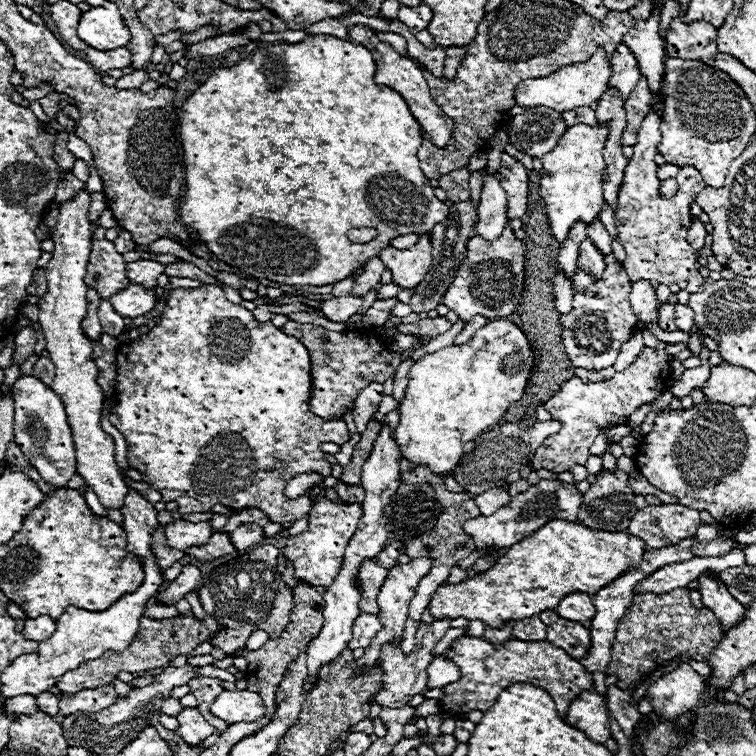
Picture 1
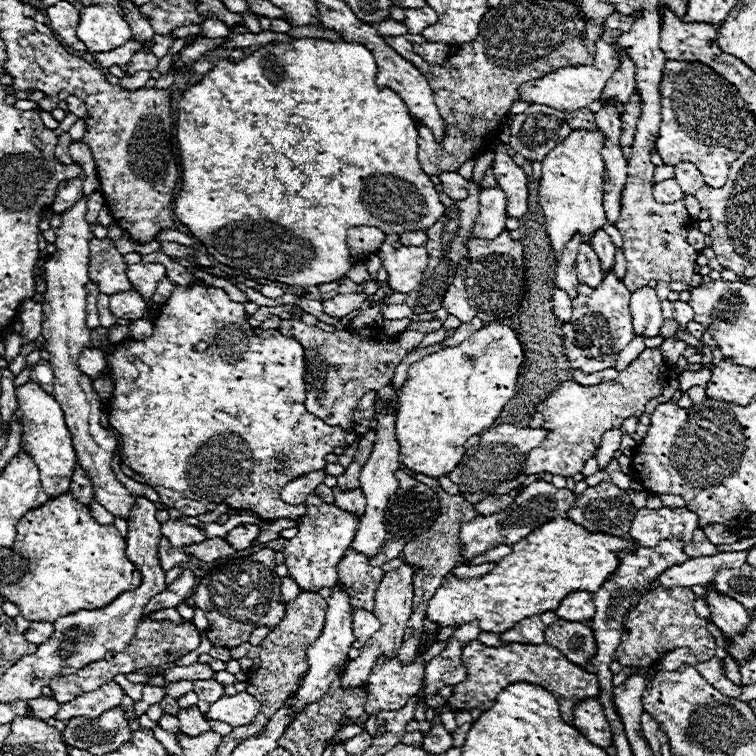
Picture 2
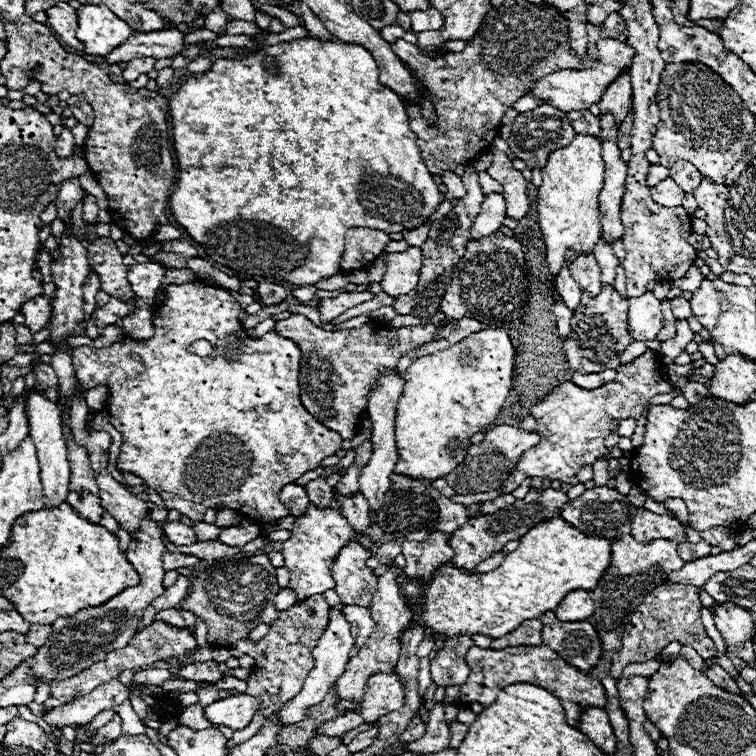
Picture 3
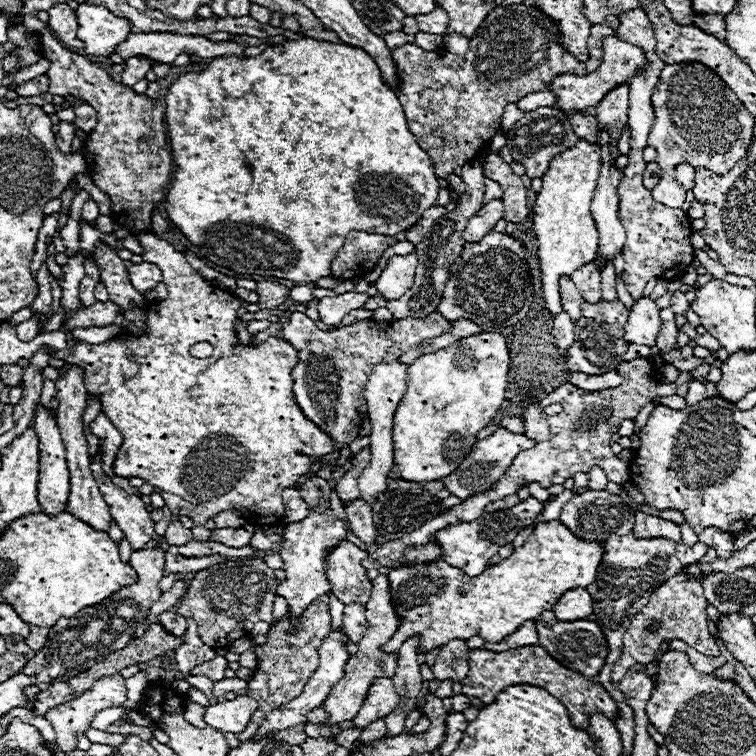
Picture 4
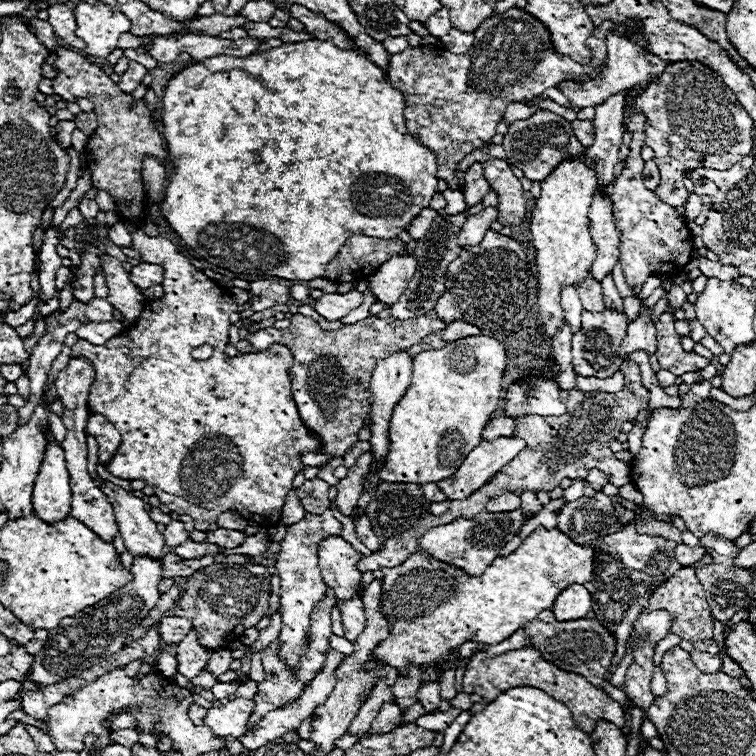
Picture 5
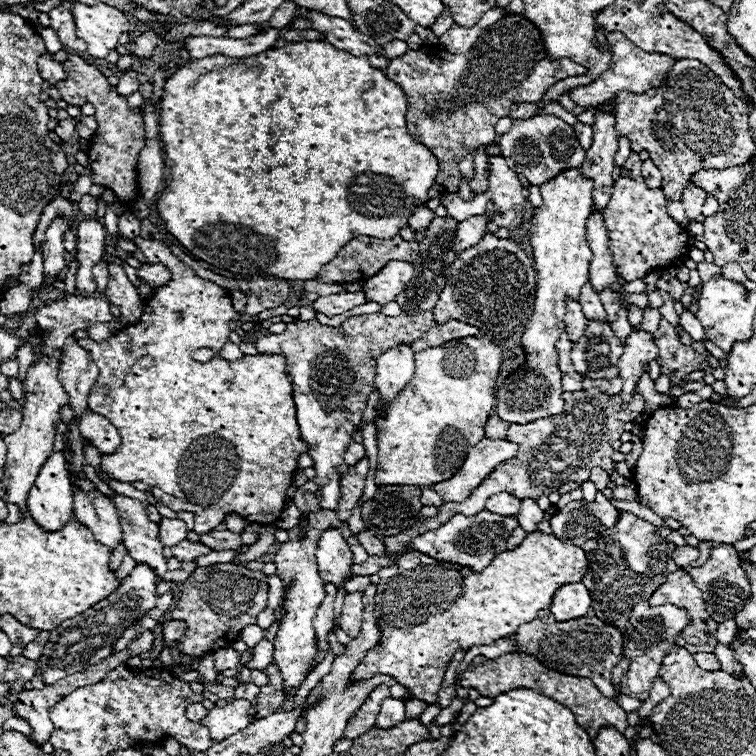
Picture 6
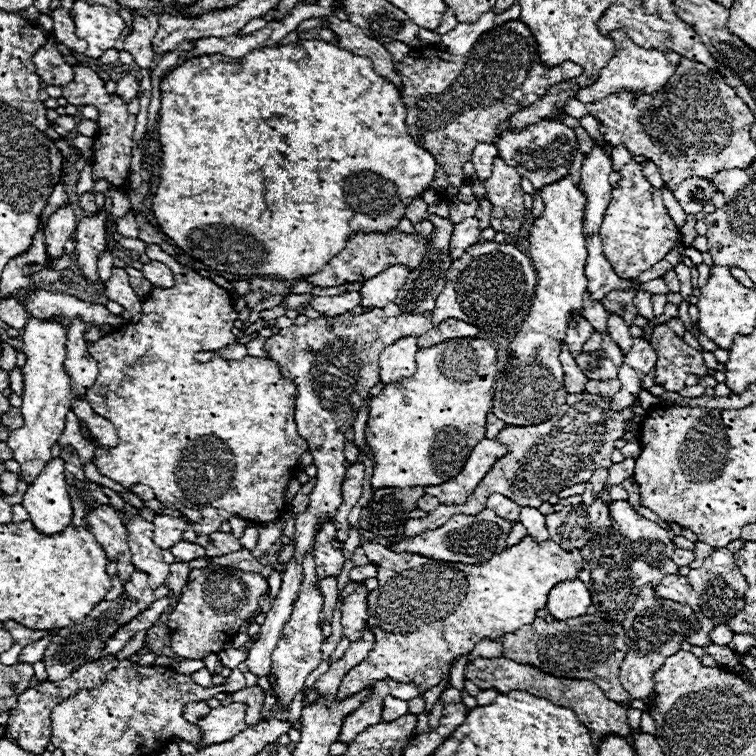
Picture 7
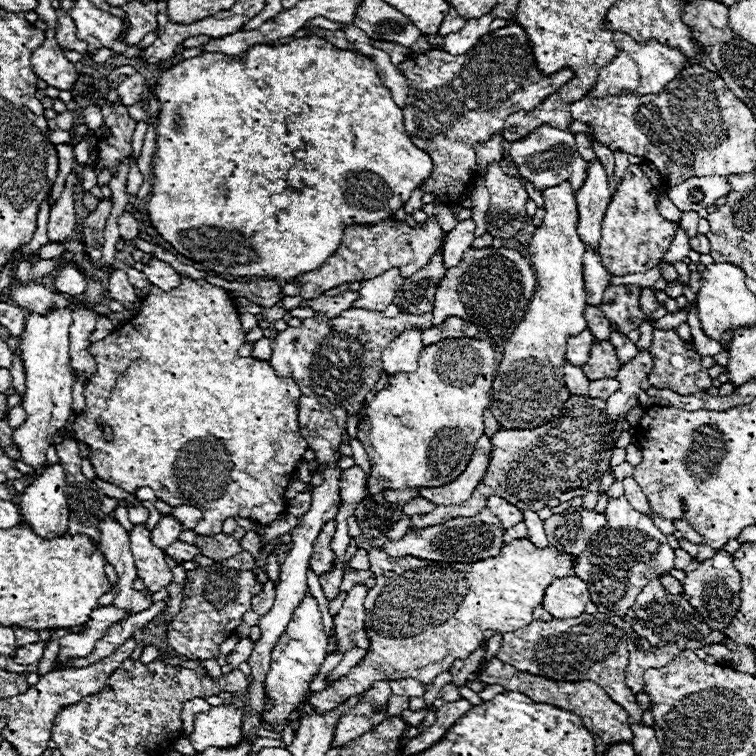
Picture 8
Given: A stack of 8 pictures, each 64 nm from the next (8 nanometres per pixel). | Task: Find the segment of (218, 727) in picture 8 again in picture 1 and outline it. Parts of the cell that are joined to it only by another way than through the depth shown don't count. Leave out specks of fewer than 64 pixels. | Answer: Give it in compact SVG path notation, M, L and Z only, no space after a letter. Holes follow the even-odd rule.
M222 690L210 706L210 712L228 724L256 722L266 716L266 706L256 692L250 690Z

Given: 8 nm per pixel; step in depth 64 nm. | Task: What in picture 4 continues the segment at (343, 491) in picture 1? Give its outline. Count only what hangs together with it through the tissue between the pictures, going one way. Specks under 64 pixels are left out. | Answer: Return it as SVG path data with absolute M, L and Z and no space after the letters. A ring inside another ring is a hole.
M358 498L358 500L350 502L346 508L346 518L348 518L348 526L362 542L374 544L376 530L374 530L374 522L372 522L372 508L366 500Z

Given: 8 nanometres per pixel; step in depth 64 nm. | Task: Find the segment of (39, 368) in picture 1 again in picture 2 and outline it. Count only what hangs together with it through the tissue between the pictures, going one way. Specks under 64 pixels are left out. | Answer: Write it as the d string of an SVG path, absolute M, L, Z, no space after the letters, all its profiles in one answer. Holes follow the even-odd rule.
M38 360L34 364L34 374L36 374L36 382L46 390L46 392L52 392L52 386L54 386L54 374L52 374L52 366L48 360ZM38 366L38 368L36 368Z

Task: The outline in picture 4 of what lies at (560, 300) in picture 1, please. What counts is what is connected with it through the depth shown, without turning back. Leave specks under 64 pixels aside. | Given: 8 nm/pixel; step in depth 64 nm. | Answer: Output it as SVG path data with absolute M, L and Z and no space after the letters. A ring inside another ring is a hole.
M560 312L556 314L556 320L554 320L554 338L556 338L556 346L560 350L560 354L564 356L568 344L572 344L574 340L574 326L572 326L572 320L568 316L568 312Z

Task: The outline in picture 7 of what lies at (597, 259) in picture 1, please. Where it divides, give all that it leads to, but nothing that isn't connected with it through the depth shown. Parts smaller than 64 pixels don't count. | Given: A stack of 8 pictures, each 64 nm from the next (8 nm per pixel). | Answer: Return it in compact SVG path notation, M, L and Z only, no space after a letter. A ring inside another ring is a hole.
M588 290L584 292L584 306L582 306L582 316L592 324L594 330L606 332L606 322L608 322L608 312L604 310L600 300L592 300Z

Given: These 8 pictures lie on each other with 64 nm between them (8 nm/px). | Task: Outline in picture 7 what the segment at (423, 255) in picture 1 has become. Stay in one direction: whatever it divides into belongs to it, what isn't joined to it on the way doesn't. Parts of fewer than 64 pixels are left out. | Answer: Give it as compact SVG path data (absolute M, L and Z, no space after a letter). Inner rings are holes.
M394 264L388 270L380 272L378 276L362 282L362 306L374 306L374 308L384 308L386 304L394 302L398 296L398 290L404 286L408 280L410 270L404 264Z

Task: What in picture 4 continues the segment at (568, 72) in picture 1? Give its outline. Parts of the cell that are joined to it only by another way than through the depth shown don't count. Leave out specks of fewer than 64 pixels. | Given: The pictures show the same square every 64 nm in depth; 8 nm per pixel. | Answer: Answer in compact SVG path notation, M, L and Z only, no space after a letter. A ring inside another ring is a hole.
M606 36L602 40L602 64L590 72L590 74L584 74L584 76L576 76L576 74L560 74L556 76L546 90L550 90L554 96L558 96L556 100L556 106L560 110L586 110L588 106L596 106L612 88L616 88L618 84L622 82L628 82L636 70L640 66L644 66L644 54L640 48L636 48L634 44L630 42L624 42L616 36Z

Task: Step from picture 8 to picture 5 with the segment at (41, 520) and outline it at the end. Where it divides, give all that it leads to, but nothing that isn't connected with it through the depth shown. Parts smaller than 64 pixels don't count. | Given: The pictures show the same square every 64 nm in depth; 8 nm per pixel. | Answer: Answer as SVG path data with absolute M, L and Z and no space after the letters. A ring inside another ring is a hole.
M52 430L46 432L46 452L42 458L42 468L36 478L36 492L32 492L32 502L36 504L36 514L42 520L54 524L62 516L70 514L70 476L66 470L64 450L56 442Z

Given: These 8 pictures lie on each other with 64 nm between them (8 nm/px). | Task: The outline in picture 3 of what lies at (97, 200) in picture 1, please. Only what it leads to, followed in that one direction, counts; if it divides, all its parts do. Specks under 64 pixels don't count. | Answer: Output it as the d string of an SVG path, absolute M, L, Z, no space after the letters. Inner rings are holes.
M84 196L84 220L88 224L96 224L96 214L98 214L98 204L94 196Z

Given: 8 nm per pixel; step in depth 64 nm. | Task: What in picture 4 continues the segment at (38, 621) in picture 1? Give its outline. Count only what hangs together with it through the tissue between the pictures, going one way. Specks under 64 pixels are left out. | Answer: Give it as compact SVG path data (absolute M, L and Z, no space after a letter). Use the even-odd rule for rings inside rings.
M32 626L32 632L30 632L26 644L32 650L40 650L44 646L44 642L46 642L46 636L48 636L48 628L36 628L36 626Z

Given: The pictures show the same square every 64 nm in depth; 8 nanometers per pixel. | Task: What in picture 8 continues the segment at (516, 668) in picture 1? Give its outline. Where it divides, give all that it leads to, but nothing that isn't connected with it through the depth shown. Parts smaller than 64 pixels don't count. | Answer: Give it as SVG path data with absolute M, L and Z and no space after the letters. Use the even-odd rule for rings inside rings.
M492 658L486 662L486 668L482 670L482 674L478 674L478 680L482 686L492 686L492 684L500 684L506 692L510 690L518 690L530 698L534 698L536 702L546 702L552 704L556 708L562 710L570 710L576 716L582 718L582 722L586 724L586 728L598 736L596 740L596 752L604 754L604 750L608 748L608 744L612 742L630 742L632 740L632 730L628 724L628 712L616 704L598 684L594 684L592 680L584 680L584 682L556 682L544 676L534 676L530 672L520 672L510 664L504 664L498 658Z

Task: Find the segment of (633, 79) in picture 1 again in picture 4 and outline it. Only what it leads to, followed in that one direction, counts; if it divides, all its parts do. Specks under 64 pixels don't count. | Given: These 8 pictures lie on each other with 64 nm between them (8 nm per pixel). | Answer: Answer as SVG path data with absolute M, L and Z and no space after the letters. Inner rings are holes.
M620 84L612 92L608 92L608 96L604 96L604 100L596 106L598 128L604 130L604 126L608 126L608 132L612 138L612 156L614 158L618 156L618 148L616 148L618 136L628 120L628 92L630 92L630 86Z

